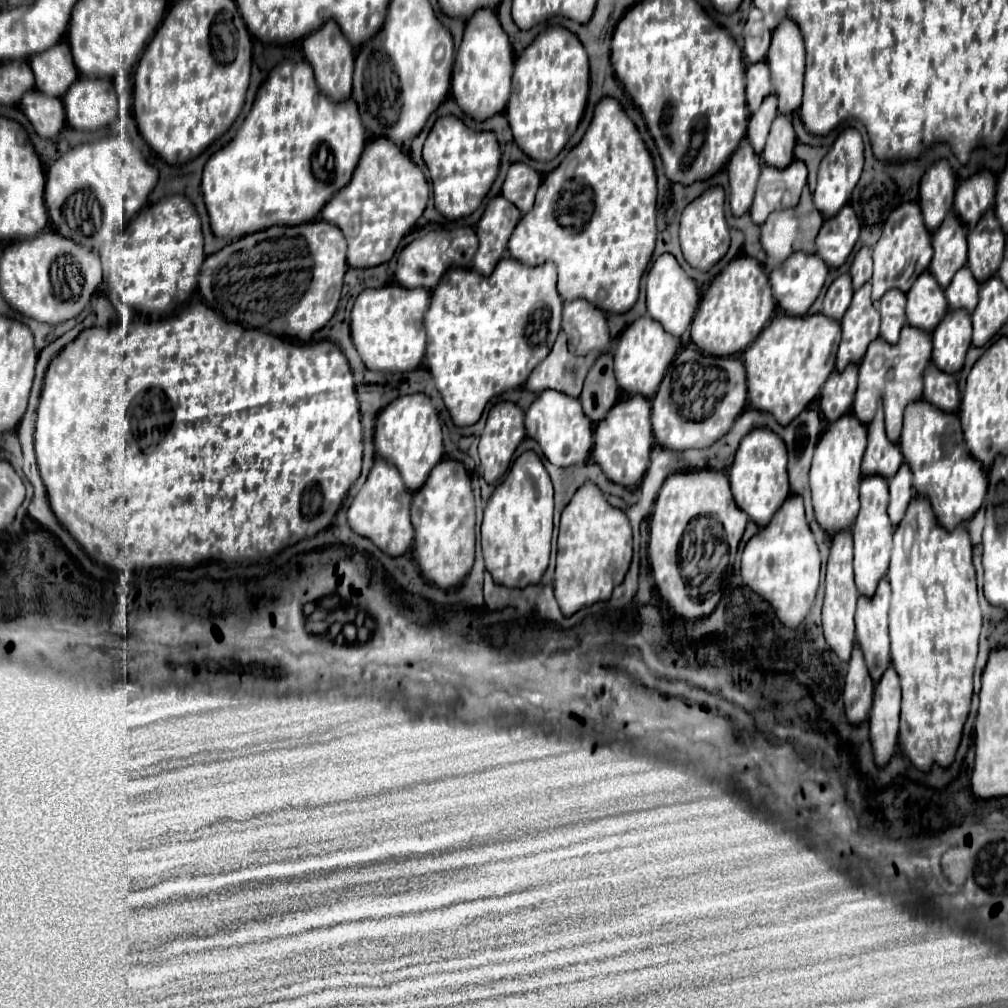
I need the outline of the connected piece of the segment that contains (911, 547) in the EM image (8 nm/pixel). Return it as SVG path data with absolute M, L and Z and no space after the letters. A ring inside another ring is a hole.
M914 497L908 511L894 531L894 547L890 557L888 581L892 585L890 607L890 656L902 687L900 717L900 749L904 757L920 771L930 771L938 761L940 767L954 763L962 729L970 713L972 673L976 665L982 611L978 602L977 580L972 565L970 535L964 527L952 533L938 527L932 507L926 499Z

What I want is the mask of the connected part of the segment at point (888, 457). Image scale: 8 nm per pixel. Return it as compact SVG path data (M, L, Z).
M878 411L868 425L868 447L862 459L862 475L880 475L890 479L902 465L900 447L890 443L884 431L884 413Z

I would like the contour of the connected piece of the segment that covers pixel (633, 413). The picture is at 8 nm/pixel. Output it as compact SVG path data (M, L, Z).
M634 395L628 401L620 401L610 415L602 423L598 423L594 431L594 451L592 459L600 465L604 475L622 487L634 489L640 485L648 463L650 463L650 451L654 449L654 435L650 425L650 401L642 395Z

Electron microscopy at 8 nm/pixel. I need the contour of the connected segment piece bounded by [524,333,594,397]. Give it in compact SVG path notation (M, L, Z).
M560 333L550 355L532 371L524 389L538 395L546 389L556 389L570 397L580 397L586 373L594 363L594 355L586 359L570 355L566 347L566 335Z

